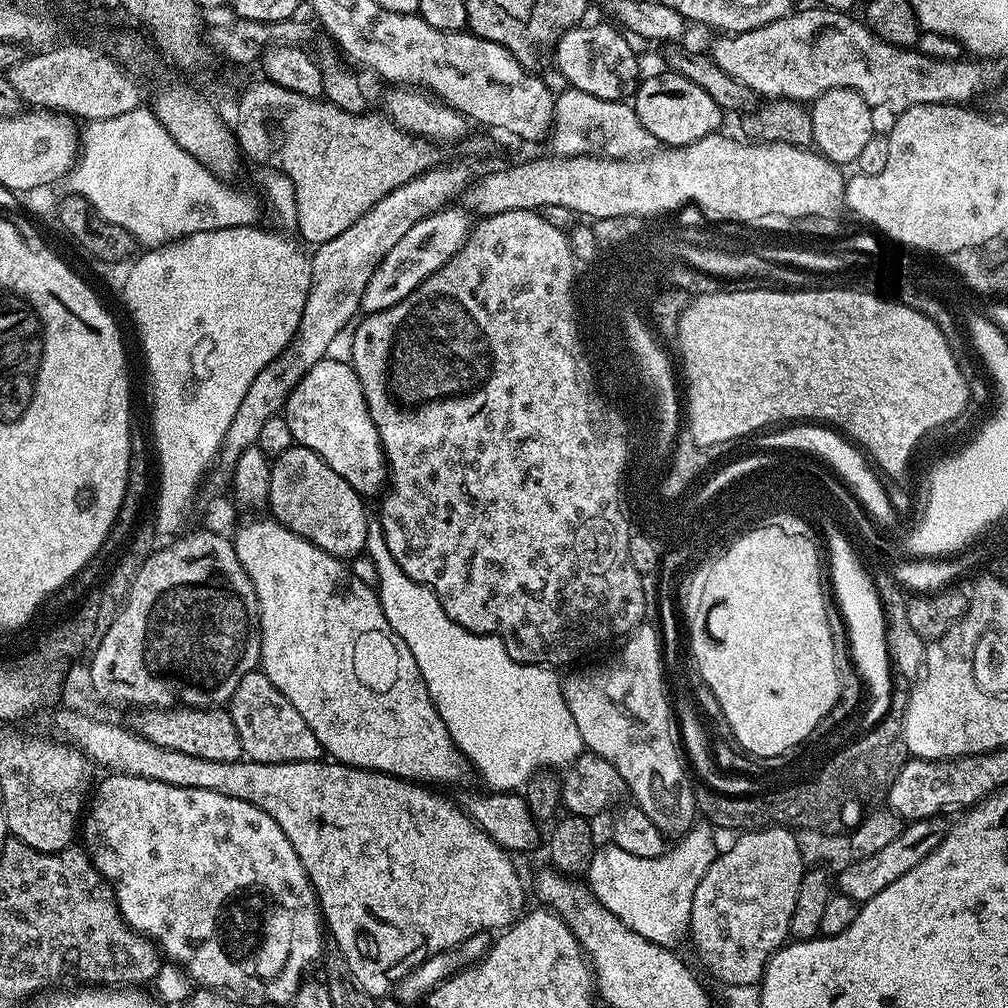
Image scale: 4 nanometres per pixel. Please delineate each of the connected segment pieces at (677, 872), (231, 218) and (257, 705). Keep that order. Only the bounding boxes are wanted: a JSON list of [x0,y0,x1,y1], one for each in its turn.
[[586,822,716,947],[66,106,256,249],[228,669,322,764]]

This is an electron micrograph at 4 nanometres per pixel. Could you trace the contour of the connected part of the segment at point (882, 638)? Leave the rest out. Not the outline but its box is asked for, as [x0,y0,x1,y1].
[840,596,894,728]

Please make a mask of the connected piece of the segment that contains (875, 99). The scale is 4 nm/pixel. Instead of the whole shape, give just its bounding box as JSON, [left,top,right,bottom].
[710,6,996,114]

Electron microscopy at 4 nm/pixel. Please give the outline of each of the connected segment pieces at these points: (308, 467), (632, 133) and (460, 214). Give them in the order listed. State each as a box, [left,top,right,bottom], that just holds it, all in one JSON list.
[[267,446,370,558],[550,86,658,160],[359,206,470,314]]

